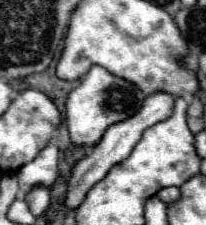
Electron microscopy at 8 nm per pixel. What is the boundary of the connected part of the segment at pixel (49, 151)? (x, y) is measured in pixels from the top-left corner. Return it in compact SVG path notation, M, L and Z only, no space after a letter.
M54 145L44 147L38 157L30 163L26 163L20 169L20 191L26 193L34 185L46 181L46 187L50 187L56 181L58 175L58 149Z

